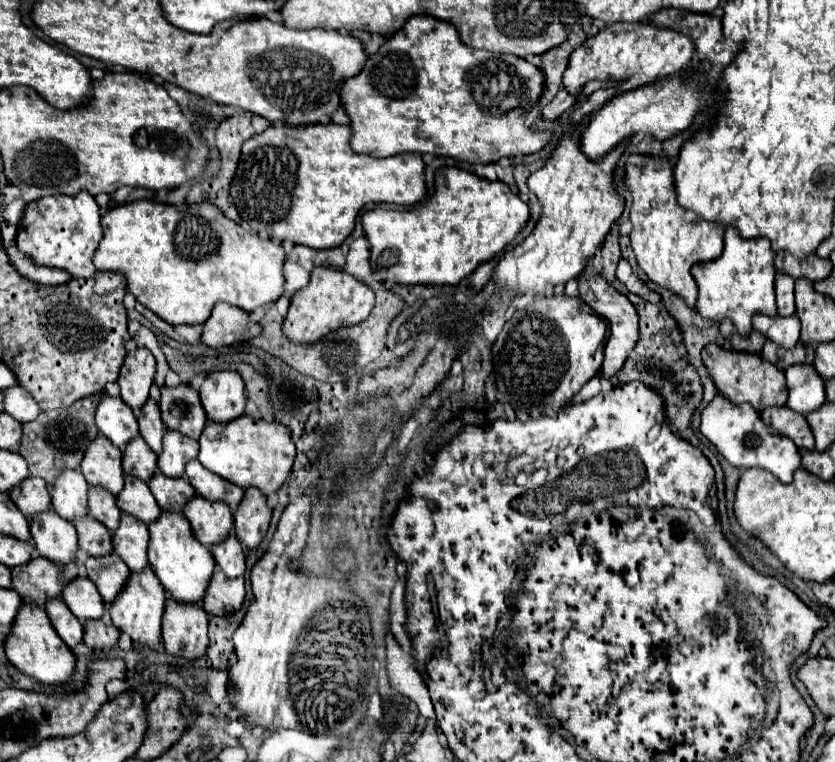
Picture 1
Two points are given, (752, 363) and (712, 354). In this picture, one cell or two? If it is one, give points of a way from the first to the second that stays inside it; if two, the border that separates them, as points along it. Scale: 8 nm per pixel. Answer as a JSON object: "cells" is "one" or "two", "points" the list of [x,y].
{"cells":"one","points":[[732,358]]}

